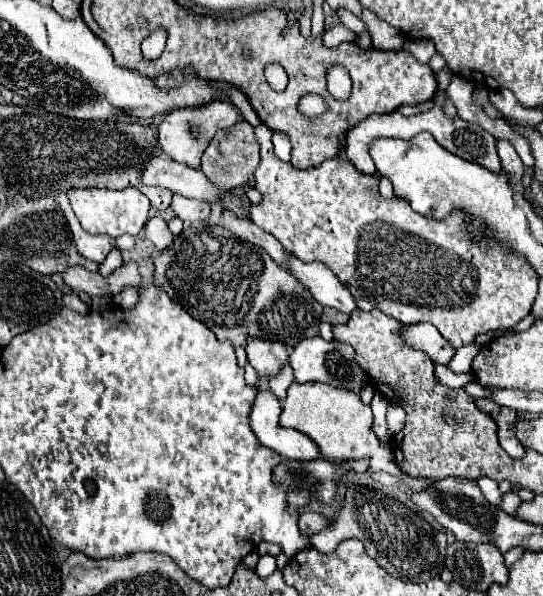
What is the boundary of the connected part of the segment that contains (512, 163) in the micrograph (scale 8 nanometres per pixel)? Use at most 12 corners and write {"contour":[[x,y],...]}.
{"contour":[[497,141],[502,169],[510,185],[522,187],[524,163],[508,141]]}

